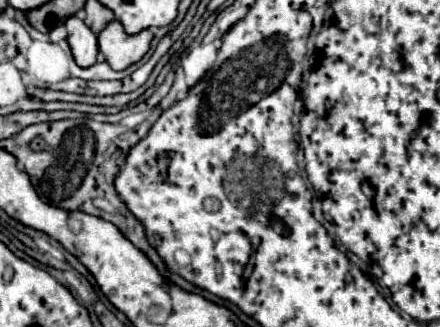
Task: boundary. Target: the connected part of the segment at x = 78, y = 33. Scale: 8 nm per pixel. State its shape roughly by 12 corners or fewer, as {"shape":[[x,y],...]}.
{"shape":[[78,16],[66,20],[76,64],[96,64],[96,34]]}

